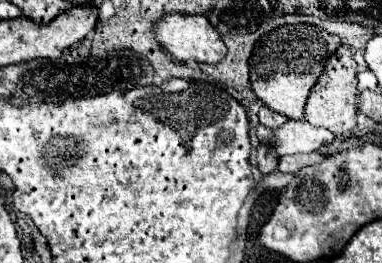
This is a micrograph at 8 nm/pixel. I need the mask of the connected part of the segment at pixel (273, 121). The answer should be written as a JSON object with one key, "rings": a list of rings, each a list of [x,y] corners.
{"rings":[[[261,104],[261,108],[259,108],[257,116],[259,116],[259,122],[261,122],[263,126],[269,126],[269,128],[277,128],[279,124],[283,124],[283,122],[287,120],[283,114],[279,114],[279,112],[271,110],[271,108],[269,108],[269,106],[265,106],[265,104]]]}

